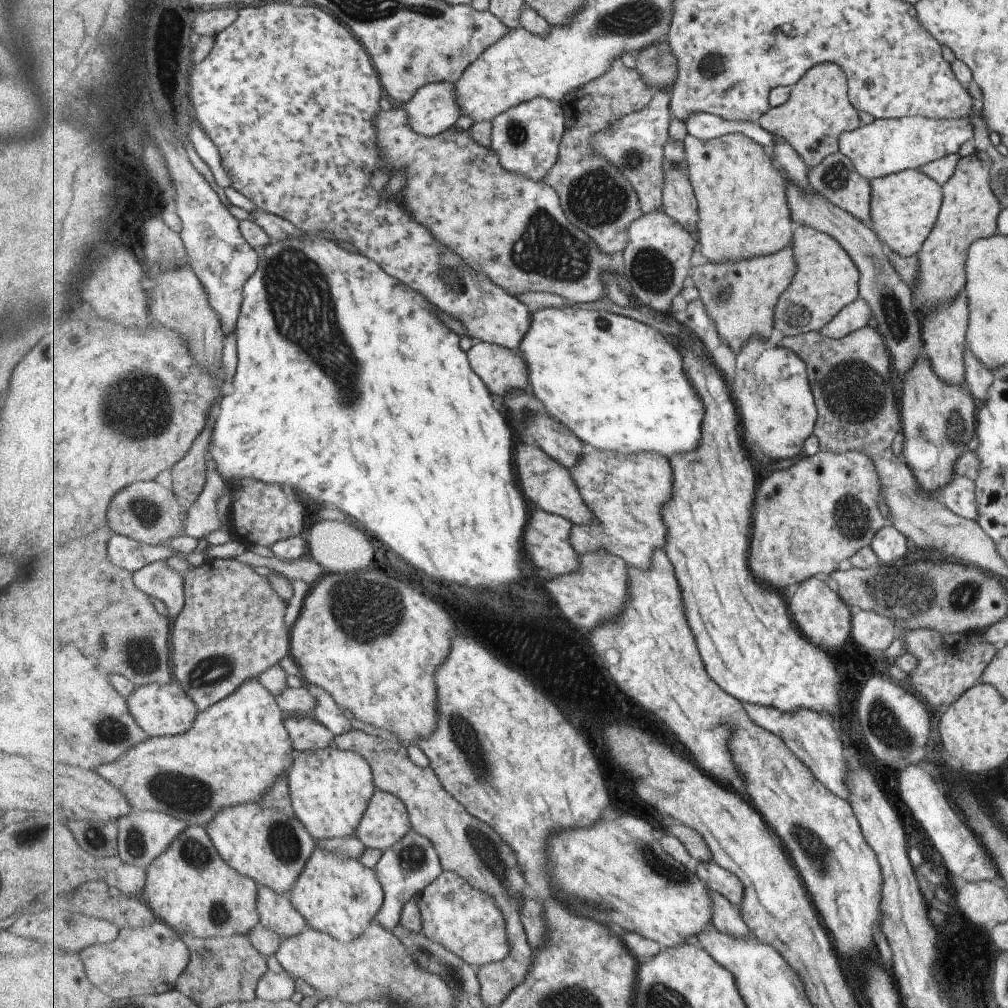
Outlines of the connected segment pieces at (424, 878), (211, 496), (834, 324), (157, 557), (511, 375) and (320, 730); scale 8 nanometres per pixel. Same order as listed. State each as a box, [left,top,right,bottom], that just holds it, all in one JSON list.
[[375,829,443,931],[184,460,227,538],[819,298,870,339],[109,533,172,573],[467,341,529,399],[286,714,336,752]]

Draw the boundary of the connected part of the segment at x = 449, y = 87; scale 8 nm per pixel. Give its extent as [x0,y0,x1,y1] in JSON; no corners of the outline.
[403,81,463,137]

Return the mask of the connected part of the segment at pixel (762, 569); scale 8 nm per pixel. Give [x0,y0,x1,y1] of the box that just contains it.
[750,449,886,590]

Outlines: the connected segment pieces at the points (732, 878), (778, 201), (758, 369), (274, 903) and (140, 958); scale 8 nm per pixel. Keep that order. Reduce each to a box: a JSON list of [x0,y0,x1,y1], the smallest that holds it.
[[696,860,744,907],[684,133,795,263],[732,337,817,460],[258,886,309,940],[79,918,191,1000]]

